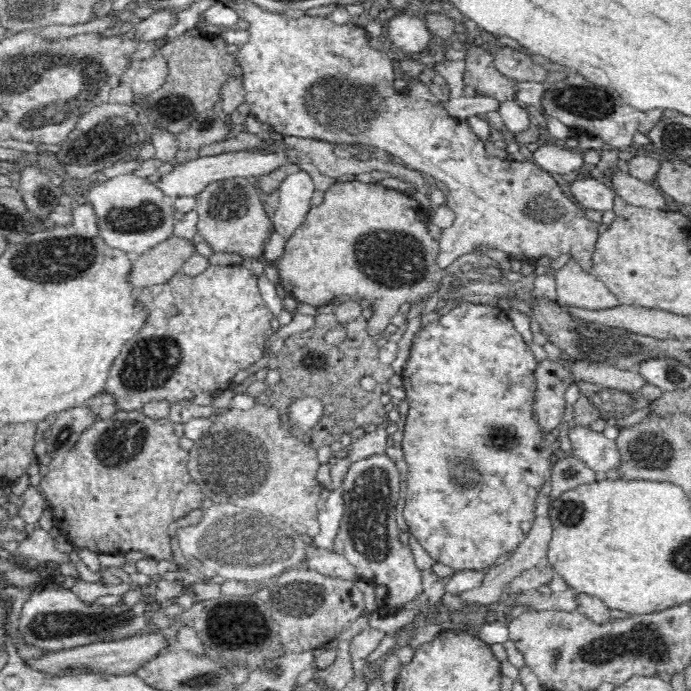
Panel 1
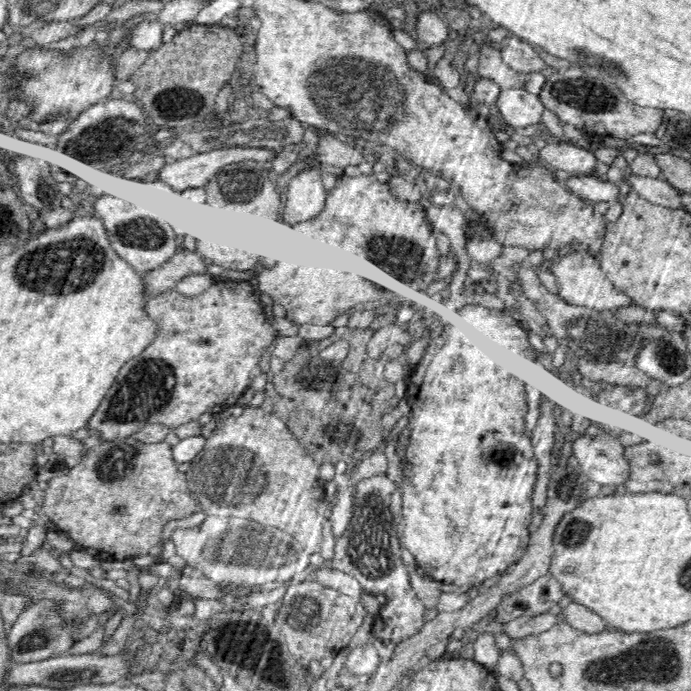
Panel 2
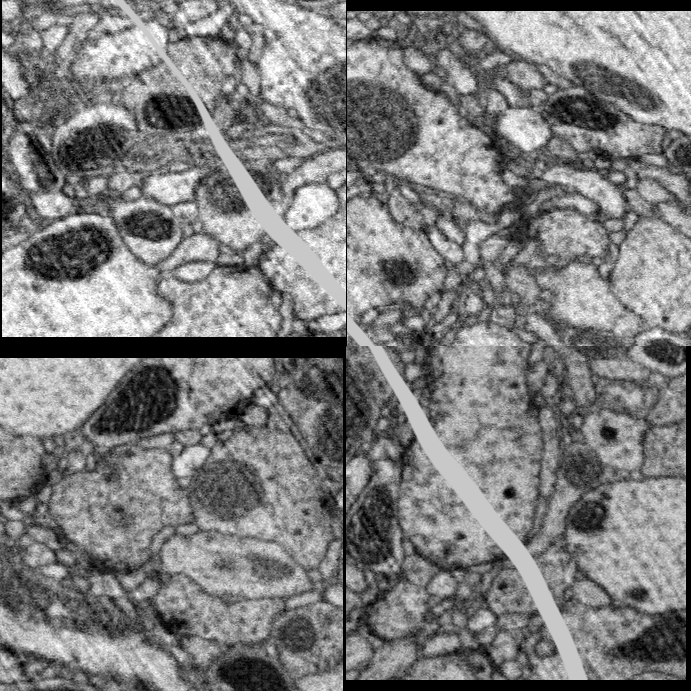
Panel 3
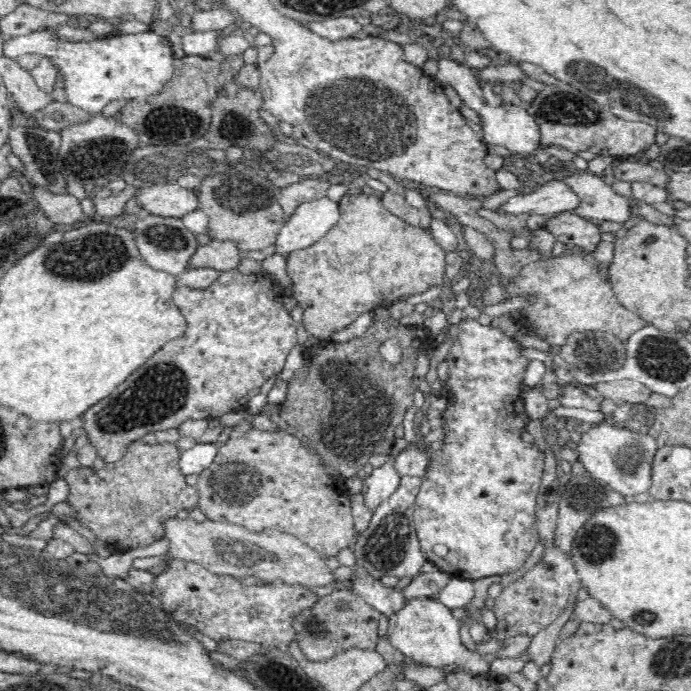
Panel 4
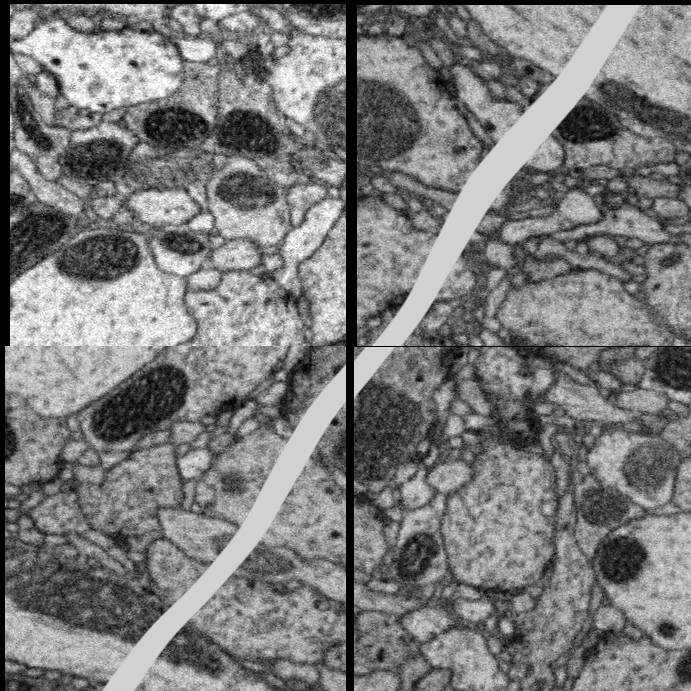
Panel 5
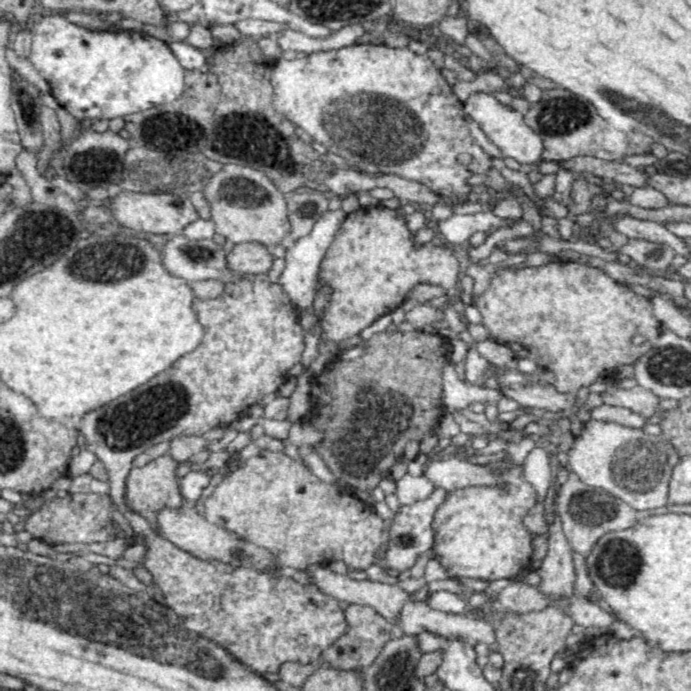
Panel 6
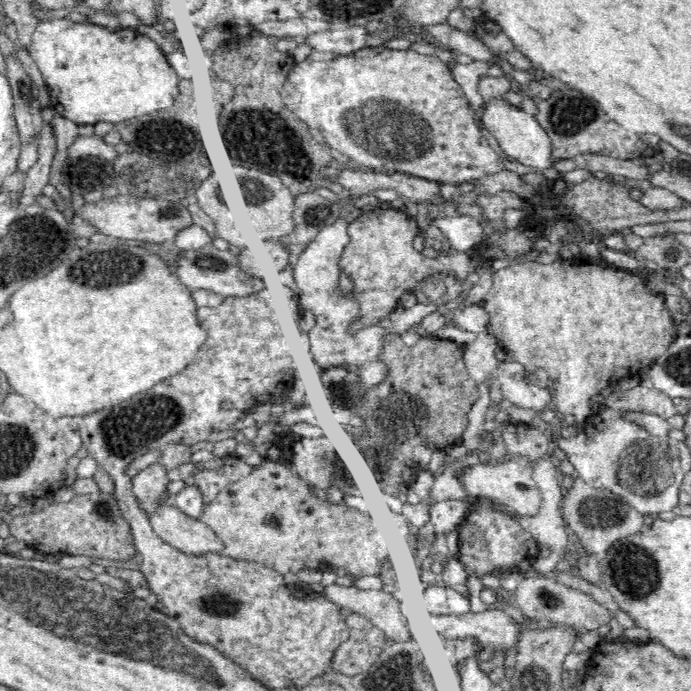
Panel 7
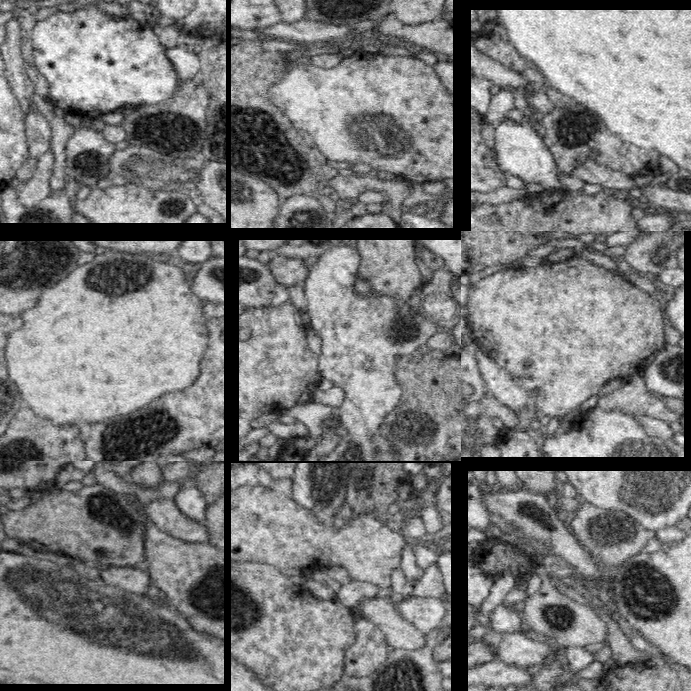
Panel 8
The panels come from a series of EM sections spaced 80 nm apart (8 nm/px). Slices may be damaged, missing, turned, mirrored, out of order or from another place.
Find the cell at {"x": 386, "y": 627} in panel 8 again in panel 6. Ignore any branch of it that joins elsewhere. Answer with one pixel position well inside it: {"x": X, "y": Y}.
{"x": 387, "y": 599}

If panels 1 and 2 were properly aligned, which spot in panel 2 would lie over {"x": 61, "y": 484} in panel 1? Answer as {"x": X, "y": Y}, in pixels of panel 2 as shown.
{"x": 54, "y": 499}

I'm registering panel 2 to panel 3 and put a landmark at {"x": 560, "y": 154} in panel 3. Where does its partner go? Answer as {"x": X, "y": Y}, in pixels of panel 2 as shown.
{"x": 555, "y": 140}

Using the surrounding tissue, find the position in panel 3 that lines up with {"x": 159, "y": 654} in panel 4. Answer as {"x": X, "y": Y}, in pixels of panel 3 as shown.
{"x": 150, "y": 670}

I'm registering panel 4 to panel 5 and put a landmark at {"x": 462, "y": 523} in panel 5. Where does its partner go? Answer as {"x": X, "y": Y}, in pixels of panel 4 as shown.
{"x": 443, "y": 513}

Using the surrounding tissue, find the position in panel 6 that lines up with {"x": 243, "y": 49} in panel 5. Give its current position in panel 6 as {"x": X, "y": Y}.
{"x": 238, "y": 49}

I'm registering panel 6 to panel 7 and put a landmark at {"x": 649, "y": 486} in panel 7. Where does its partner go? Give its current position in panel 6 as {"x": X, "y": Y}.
{"x": 645, "y": 488}

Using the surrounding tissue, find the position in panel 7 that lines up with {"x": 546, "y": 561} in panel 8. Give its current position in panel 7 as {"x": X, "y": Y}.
{"x": 545, "y": 549}

